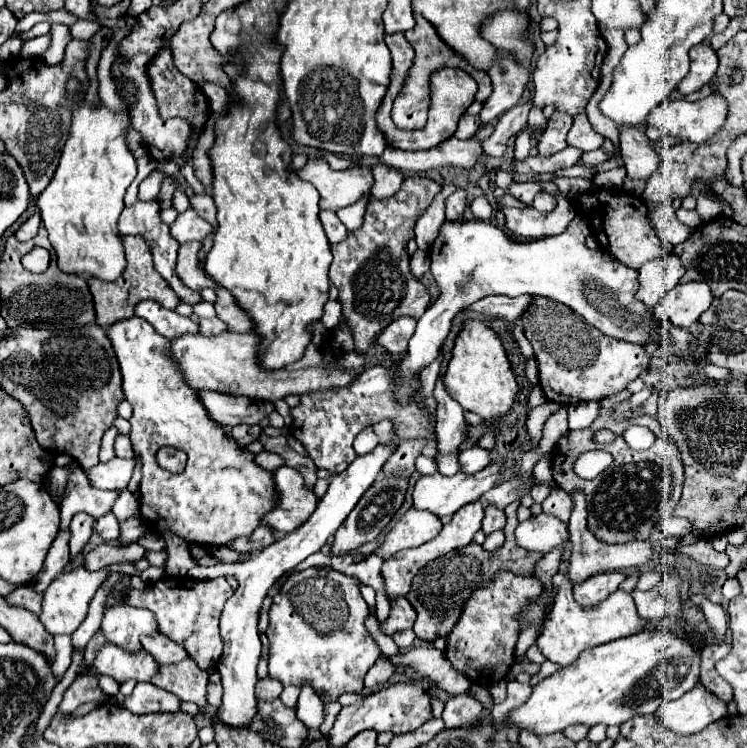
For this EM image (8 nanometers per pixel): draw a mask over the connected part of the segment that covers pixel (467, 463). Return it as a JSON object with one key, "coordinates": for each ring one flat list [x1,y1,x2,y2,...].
{"coordinates":[[474,445,474,447,458,453,458,463,460,463,460,471,476,473,490,463,490,451]]}

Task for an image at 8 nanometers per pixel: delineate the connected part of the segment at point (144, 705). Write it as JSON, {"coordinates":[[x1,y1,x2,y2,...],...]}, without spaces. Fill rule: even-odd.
{"coordinates":[[138,683,130,697,126,697,124,707,134,713,174,713,180,711,180,699,152,683]]}

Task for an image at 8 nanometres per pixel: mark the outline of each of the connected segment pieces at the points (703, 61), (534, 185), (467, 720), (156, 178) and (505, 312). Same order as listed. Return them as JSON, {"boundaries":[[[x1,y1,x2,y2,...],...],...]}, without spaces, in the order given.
{"boundaries":[[[696,45,689,51,691,60,690,73,686,75,686,79,678,85,678,91,682,95,690,95,694,91,698,91,702,85,710,83,710,79,716,73,718,67,718,57,716,51,710,45]],[[540,181,512,183,512,185,508,187,508,193,510,193,512,197,516,197,516,199,520,199,520,201,528,203,528,205,534,201,534,197,536,197,540,191,542,191,542,185,540,185]],[[468,693,464,695,450,695,442,719,446,727,470,727,470,723,476,723,482,717,482,705]],[[152,171,138,189,138,201,156,201,158,193,160,193,160,185,162,185,162,173,160,171]],[[490,295,490,297,484,297,476,303,472,303,468,309,480,311,480,313,486,313,492,317,502,317,508,321,518,321,526,313,526,309,532,305,532,299,534,297,530,297,530,295,520,295,520,297]]]}

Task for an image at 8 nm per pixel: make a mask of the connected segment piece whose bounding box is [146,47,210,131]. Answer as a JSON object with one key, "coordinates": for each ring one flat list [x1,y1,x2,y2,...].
{"coordinates":[[162,47,154,59,148,63,146,67,146,75,152,87,152,93,156,97,158,103,158,113,162,119,170,119,170,117,182,117,188,119,192,129,200,129,204,125,204,121,208,119,208,99,206,95,200,95,200,87,196,83,192,83,190,79,186,79,172,63,172,53,168,47]]}

